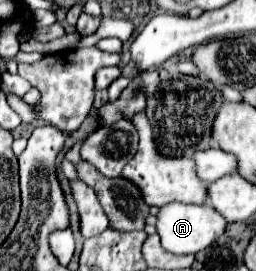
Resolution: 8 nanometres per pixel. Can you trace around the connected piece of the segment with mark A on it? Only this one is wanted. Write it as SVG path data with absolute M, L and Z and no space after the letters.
M172 202L168 206L162 206L158 212L158 222L156 222L156 230L162 238L162 246L168 252L174 254L196 254L208 246L212 246L212 242L216 242L216 238L220 238L220 234L224 234L226 230L226 220L220 212L212 210L210 204L182 204L182 202Z

